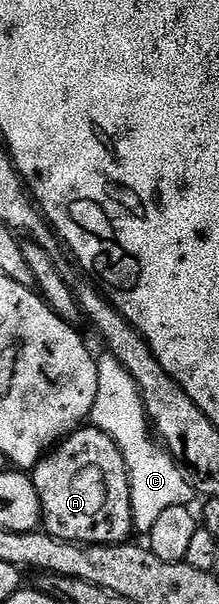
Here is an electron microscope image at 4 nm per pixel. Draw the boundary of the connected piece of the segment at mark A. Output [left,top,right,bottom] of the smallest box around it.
[32,430,135,546]

